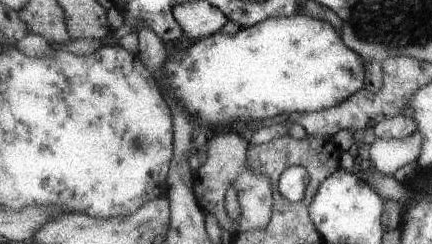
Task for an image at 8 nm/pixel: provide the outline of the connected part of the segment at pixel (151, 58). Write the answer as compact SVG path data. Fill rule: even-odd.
M141 23L141 28L137 28L135 33L138 39L136 56L153 75L153 78L157 76L157 70L159 74L163 74L161 68L168 57L163 42L145 26L145 23Z

